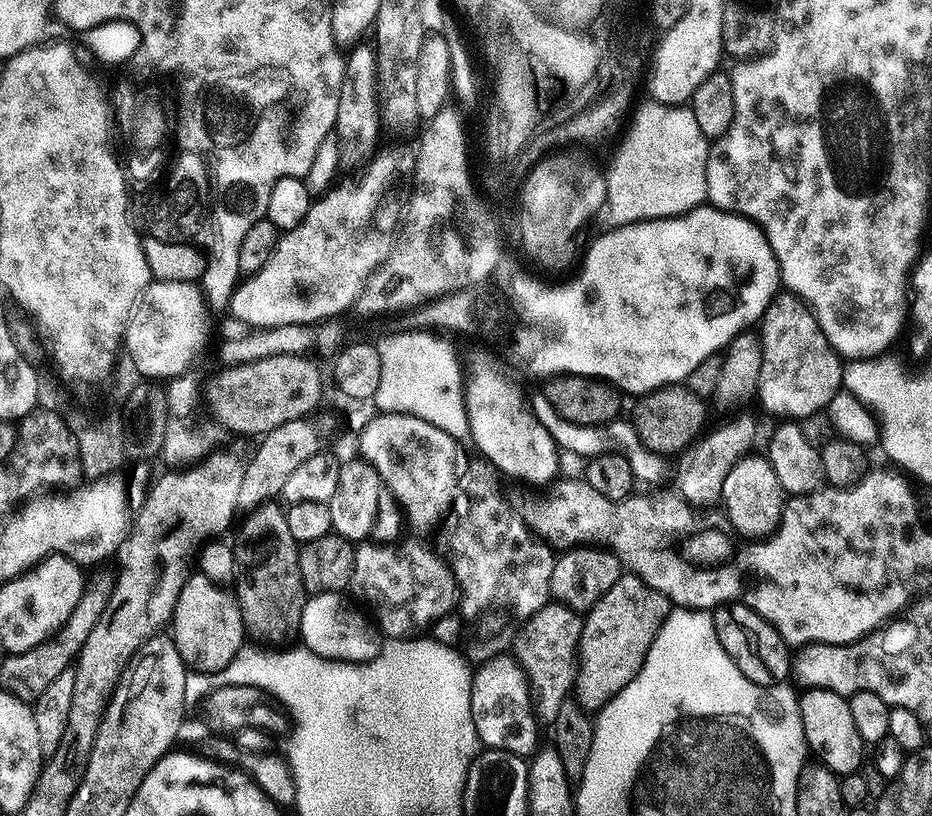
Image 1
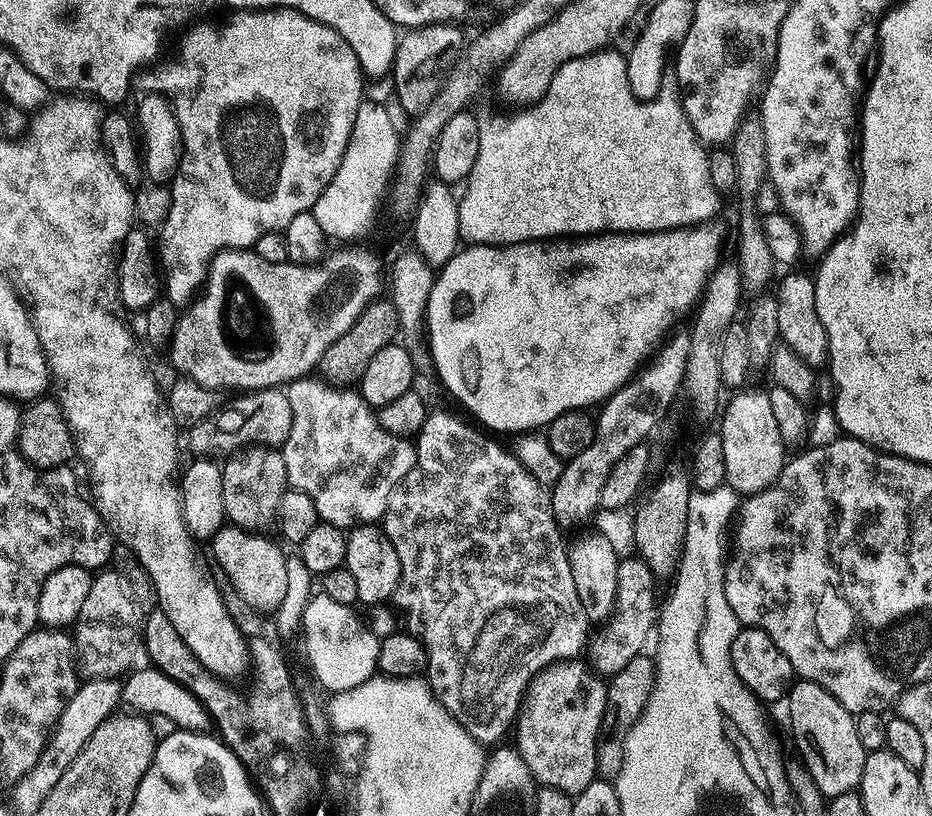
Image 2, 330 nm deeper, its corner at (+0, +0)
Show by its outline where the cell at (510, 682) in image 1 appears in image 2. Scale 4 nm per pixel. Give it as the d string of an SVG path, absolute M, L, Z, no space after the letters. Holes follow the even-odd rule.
M573 658L570 660L557 660L555 664L551 664L549 668L544 668L535 676L528 684L528 691L522 701L522 707L518 713L518 721L514 730L516 732L515 747L518 749L520 756L526 764L530 766L532 777L535 778L543 787L553 788L554 790L562 790L570 797L576 797L582 790L586 790L586 786L590 786L590 782L597 779L598 773L596 768L596 750L597 744L602 735L604 726L604 712L608 706L608 685L603 679L587 663L583 664L583 659Z

